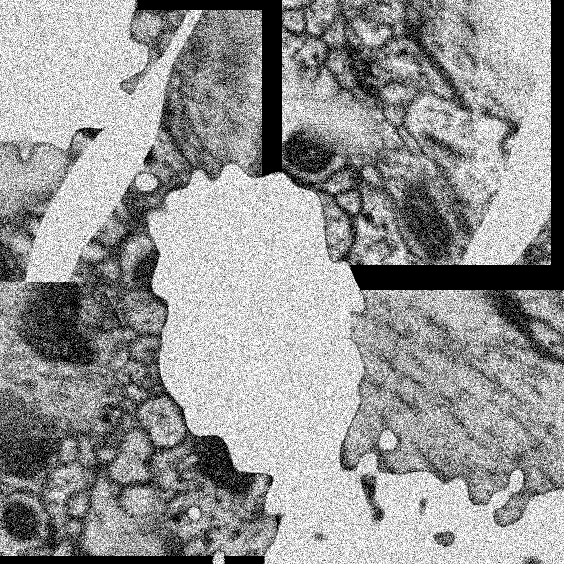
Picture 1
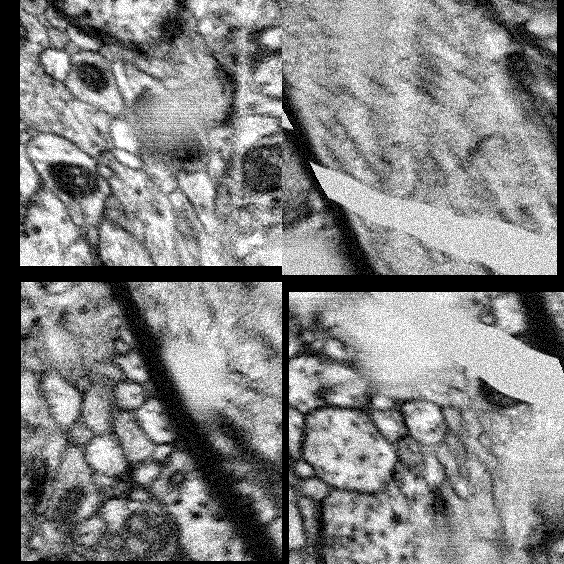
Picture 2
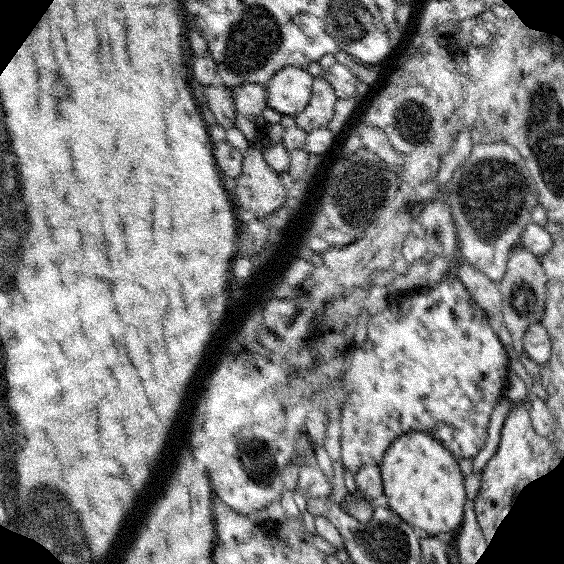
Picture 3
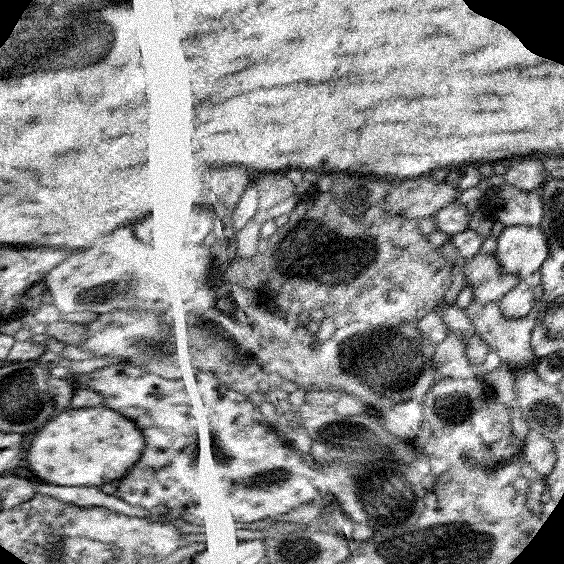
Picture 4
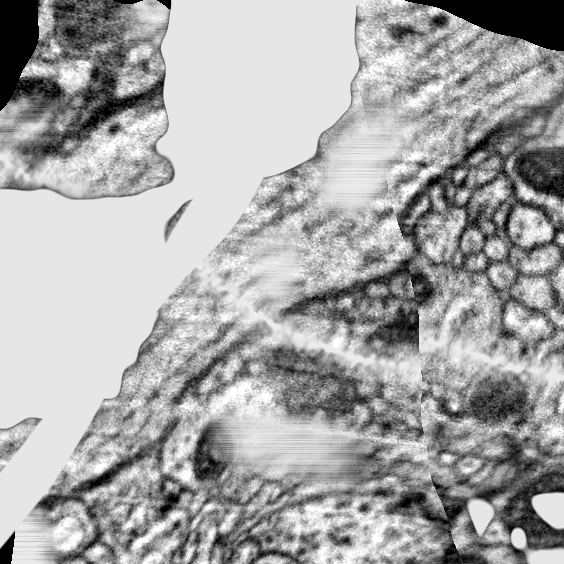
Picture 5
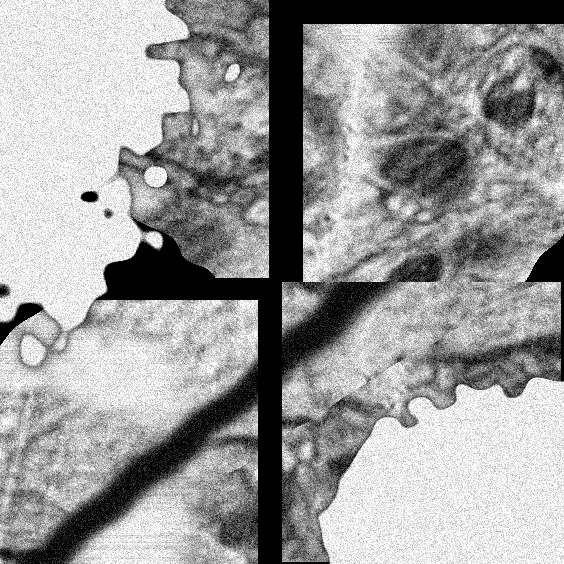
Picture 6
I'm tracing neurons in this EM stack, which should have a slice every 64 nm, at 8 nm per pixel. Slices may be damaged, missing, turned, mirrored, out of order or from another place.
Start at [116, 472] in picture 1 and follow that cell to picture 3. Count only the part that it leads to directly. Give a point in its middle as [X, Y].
[314, 112]

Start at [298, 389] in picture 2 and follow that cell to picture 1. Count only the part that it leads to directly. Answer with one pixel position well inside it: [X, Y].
[311, 145]

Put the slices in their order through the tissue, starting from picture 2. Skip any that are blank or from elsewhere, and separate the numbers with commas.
2, 6, 5, 3, 4, 1

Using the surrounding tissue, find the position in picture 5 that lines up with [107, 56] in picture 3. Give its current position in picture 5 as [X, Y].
[486, 58]

